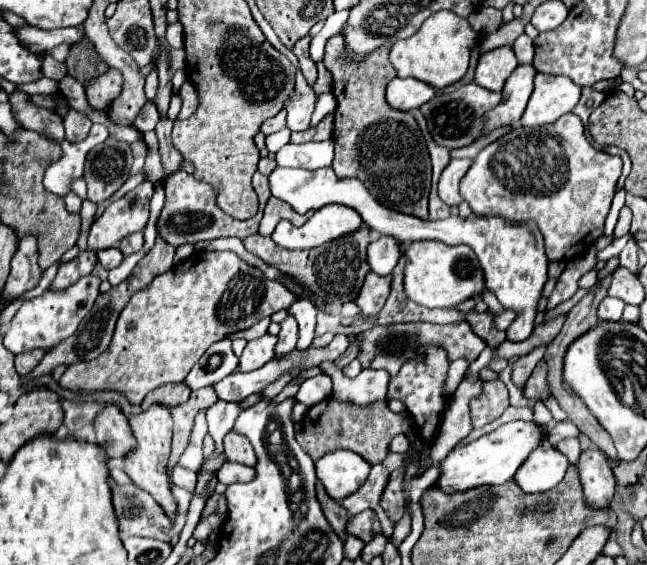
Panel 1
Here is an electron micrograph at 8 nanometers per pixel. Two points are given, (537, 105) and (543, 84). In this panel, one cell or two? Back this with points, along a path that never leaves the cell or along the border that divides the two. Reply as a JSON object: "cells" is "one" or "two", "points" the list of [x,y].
{"cells":"one","points":[[547,96]]}

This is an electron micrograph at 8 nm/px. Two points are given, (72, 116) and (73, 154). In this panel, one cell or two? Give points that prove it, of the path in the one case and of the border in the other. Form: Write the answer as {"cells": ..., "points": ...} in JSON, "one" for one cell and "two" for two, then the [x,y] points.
{"cells":"two","points":[[65,141],[73,143],[81,142],[83,139],[87,138],[87,135],[90,133],[91,127],[93,127],[94,125]]}

